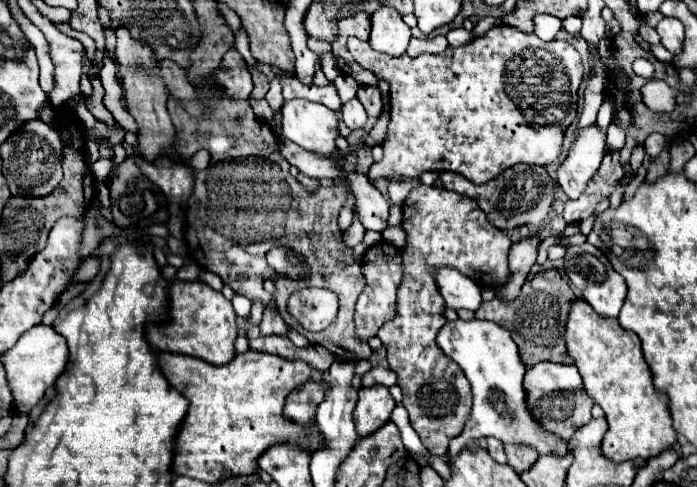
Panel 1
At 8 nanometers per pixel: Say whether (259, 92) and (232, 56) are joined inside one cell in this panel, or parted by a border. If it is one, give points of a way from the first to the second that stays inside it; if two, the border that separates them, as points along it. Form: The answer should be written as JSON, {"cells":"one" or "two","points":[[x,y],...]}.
{"cells":"two","points":[[249,67],[253,79],[253,91],[251,96]]}

